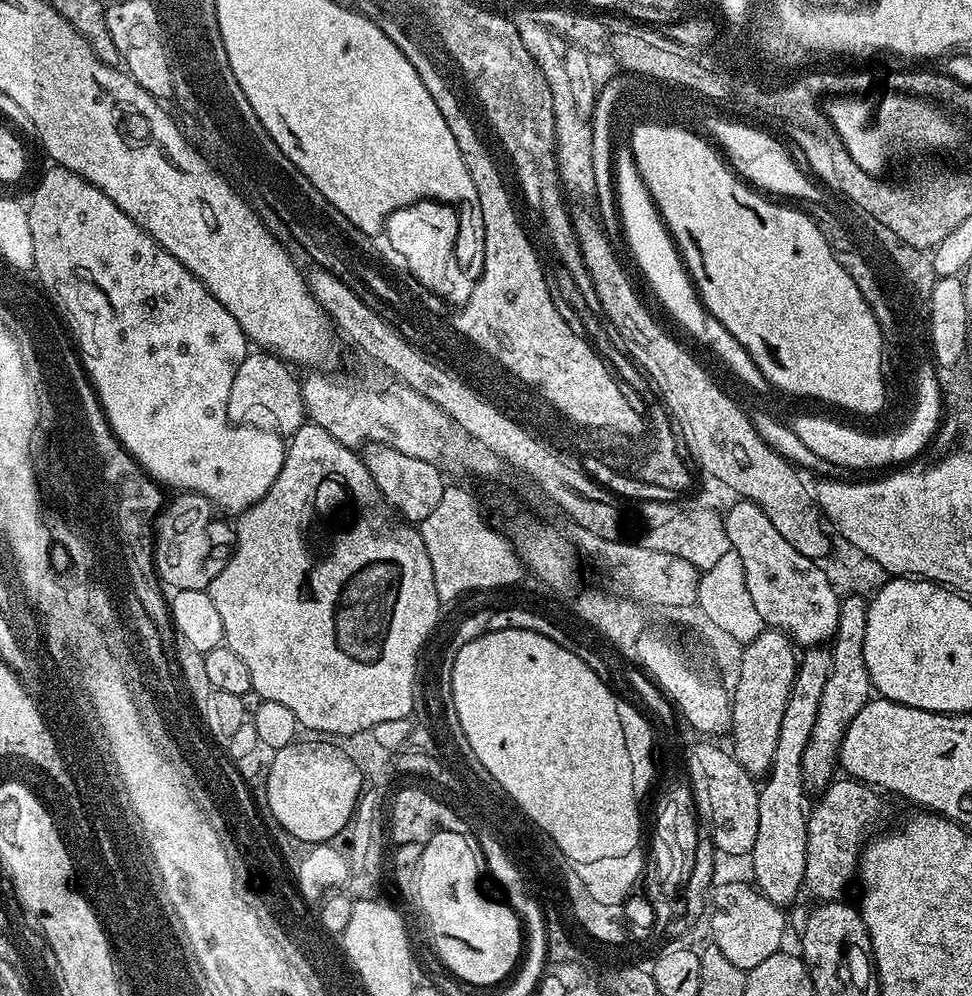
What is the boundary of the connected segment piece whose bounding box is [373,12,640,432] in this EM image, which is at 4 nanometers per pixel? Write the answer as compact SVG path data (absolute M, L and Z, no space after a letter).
M376 12L373 22L384 31L386 38L390 38L390 42L394 42L394 46L398 46L398 50L402 50L402 54L406 54L410 66L418 70L422 86L430 90L430 98L434 98L434 106L438 106L438 114L446 118L446 126L450 126L450 134L454 134L454 142L458 142L458 150L478 194L485 264L471 285L466 300L472 309L469 312L457 311L454 316L456 325L467 329L471 337L483 344L488 352L499 355L500 360L520 373L524 380L540 384L548 396L563 408L566 417L575 417L585 424L603 424L625 432L636 432L640 428L640 420L631 408L622 404L621 392L617 392L616 385L608 379L600 361L557 316L554 310L557 303L552 299L553 291L544 288L544 274L538 268L538 258L533 252L528 252L528 244L524 244L524 236L520 236L520 228L516 228L516 216L512 216L512 208L508 208L508 196L504 196L500 180L496 180L496 172L492 172L488 156L480 152L480 144L476 144L476 136L472 136L468 120L460 116L456 100L448 96L448 88L444 88L444 84L440 84L440 76L432 72L432 64L416 52L416 44L412 44L412 40L408 40L408 36L388 20L388 16L380 16L380 12Z

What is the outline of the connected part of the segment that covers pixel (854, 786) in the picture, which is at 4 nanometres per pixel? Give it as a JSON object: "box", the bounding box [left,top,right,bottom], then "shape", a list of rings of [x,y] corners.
{"box":[804,779,884,902],"shape":[[[833,779],[832,783],[819,793],[817,800],[820,801],[813,808],[811,805],[808,812],[804,888],[816,902],[840,900],[843,897],[843,892],[848,888],[848,879],[857,875],[860,853],[866,838],[877,831],[876,823],[884,812],[879,791],[858,780],[843,779]]]}

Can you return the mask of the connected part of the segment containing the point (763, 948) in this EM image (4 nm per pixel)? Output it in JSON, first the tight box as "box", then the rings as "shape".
{"box":[710,880,786,973],"shape":[[[745,880],[717,883],[710,893],[710,912],[713,912],[711,943],[722,950],[723,956],[734,962],[734,966],[748,973],[765,958],[770,958],[770,954],[785,947],[786,912],[781,905],[770,902],[766,894],[759,892],[755,883]]]}

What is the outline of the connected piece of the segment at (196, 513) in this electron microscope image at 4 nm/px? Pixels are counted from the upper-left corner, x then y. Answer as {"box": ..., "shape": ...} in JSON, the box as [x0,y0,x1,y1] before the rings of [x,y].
{"box":[154,491,234,591],"shape":[[[181,491],[167,501],[154,525],[155,575],[172,590],[205,591],[222,574],[234,544],[234,528],[219,515],[212,516],[214,506],[197,492]]]}

